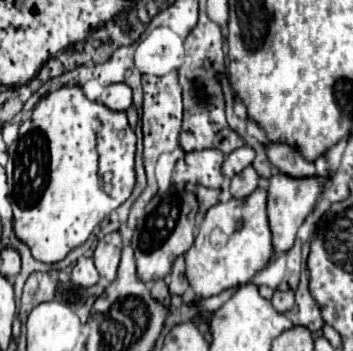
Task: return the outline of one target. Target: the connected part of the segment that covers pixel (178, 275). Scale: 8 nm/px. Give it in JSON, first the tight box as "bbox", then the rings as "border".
{"bbox":[169,256,189,294],"border":[[[179,256],[169,274],[169,290],[171,290],[171,294],[183,294],[187,288],[189,288],[189,284],[185,278],[185,258]]]}

